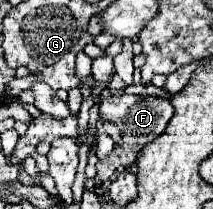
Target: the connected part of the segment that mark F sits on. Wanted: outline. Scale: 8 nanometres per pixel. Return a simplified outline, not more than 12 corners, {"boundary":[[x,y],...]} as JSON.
{"boundary":[[111,96],[103,120],[123,132],[119,154],[97,162],[97,178],[135,164],[173,116],[167,98]]}

